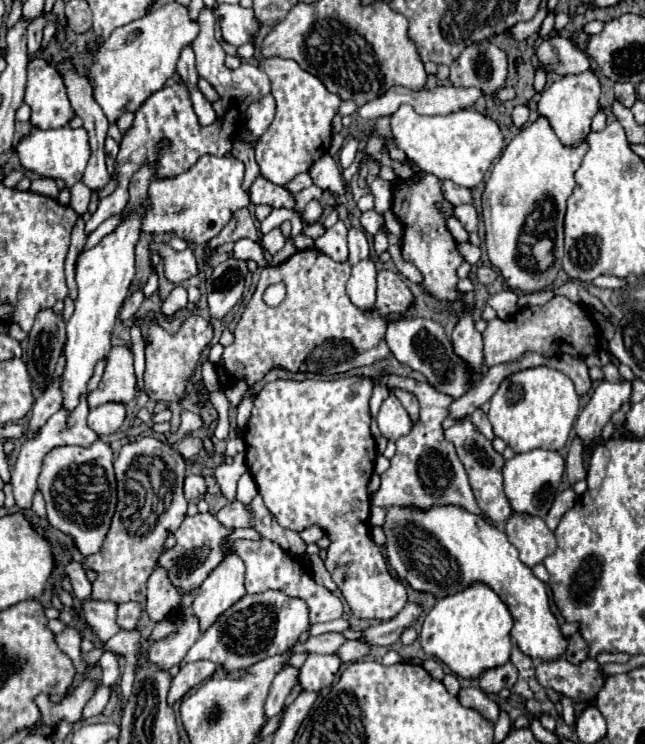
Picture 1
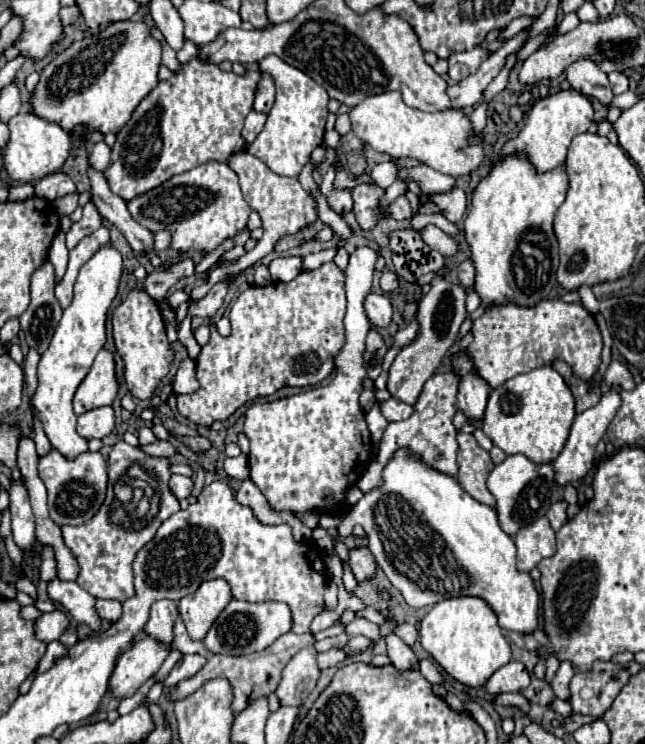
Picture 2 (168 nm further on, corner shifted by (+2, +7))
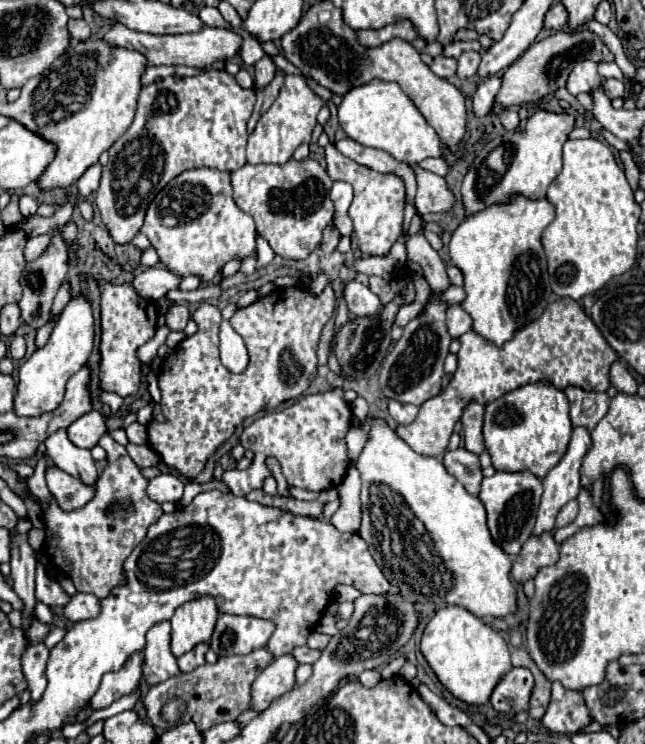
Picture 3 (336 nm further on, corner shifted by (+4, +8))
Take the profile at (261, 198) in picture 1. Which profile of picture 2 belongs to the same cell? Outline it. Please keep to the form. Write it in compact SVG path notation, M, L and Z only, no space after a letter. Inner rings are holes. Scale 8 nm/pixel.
M246 149L234 151L228 157L228 165L236 171L236 175L240 177L240 187L244 193L244 199L248 201L248 205L252 209L258 211L260 219L262 219L262 227L264 227L264 235L258 241L258 245L248 253L248 259L238 259L234 265L230 267L220 267L208 273L208 283L214 285L222 279L226 279L230 273L238 273L246 267L252 267L254 263L258 263L260 259L264 259L268 253L274 251L274 245L284 237L284 235L292 235L298 229L306 227L308 223L312 223L316 219L316 201L302 189L297 177L284 177L272 173L258 157L250 155Z

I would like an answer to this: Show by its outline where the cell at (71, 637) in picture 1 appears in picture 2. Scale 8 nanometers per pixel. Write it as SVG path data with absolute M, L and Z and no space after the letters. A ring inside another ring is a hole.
M52 611L52 613L44 613L38 621L36 621L36 637L44 643L56 641L60 639L60 635L64 633L64 629L68 627L68 617L64 611Z

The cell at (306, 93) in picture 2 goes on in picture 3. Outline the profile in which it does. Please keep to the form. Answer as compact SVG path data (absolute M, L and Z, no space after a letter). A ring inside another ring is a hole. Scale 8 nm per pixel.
M286 74L284 86L278 94L278 98L274 100L274 104L260 116L256 128L252 130L252 134L248 136L248 148L246 148L246 156L250 164L284 164L292 158L294 150L302 144L302 142L310 142L312 130L316 126L316 114L318 110L324 106L324 100L318 98L306 84L306 80L302 76L294 76L294 74Z

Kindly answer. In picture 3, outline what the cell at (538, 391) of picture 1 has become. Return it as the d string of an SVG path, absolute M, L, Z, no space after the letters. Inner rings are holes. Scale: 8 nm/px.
M528 384L490 402L484 414L484 444L498 472L532 472L544 478L564 456L572 434L568 398L552 384Z

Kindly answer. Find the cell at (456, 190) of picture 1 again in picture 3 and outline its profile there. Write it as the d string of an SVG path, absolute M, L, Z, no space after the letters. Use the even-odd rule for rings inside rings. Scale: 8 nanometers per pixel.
M350 138L336 140L334 146L336 146L336 150L338 150L340 154L344 154L346 158L352 158L354 162L358 162L358 164L362 164L362 166L368 166L368 168L372 168L372 170L376 170L376 172L394 172L394 174L398 174L398 176L406 182L406 199L402 229L404 232L407 232L412 218L416 215L414 205L416 178L414 178L412 168L410 168L408 164L404 164L404 162L394 160L390 154L386 154L386 152L382 152L382 150L362 146L362 144L358 144L358 142L350 140Z

